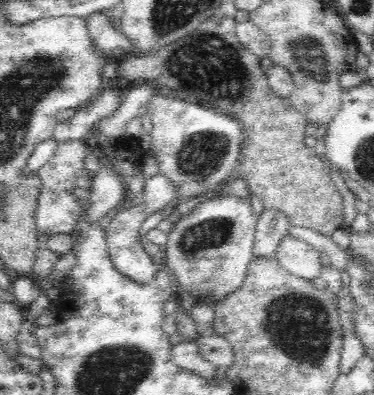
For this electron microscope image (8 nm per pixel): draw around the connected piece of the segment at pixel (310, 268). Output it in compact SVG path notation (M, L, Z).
M286 234L280 243L279 248L276 250L275 258L289 274L305 280L319 277L320 270L323 268L322 264L320 264L320 254L310 244L298 240L290 236L290 234Z

